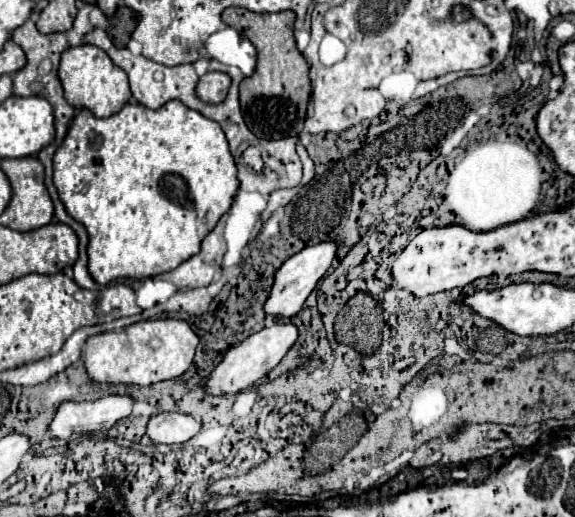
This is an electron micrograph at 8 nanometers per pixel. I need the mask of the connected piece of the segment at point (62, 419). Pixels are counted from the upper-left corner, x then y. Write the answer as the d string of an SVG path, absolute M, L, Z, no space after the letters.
M102 396L90 402L62 402L48 424L48 436L70 438L72 434L108 430L118 420L130 416L130 412L130 396Z

